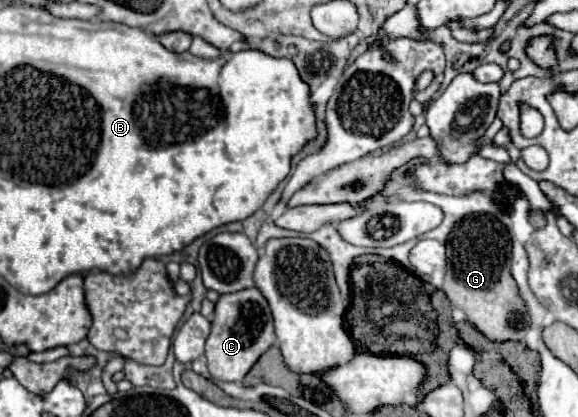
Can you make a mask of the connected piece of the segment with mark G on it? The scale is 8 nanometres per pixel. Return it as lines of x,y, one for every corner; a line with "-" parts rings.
487,214
463,218
449,234
449,258
451,272
443,284
449,302
463,310
467,320
489,340
523,340
529,314
511,276
511,240
505,226

